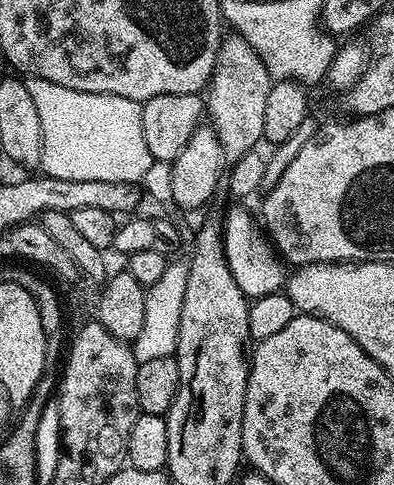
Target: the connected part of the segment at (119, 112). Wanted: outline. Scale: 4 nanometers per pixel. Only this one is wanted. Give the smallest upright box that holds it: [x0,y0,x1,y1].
[25,79,156,184]

